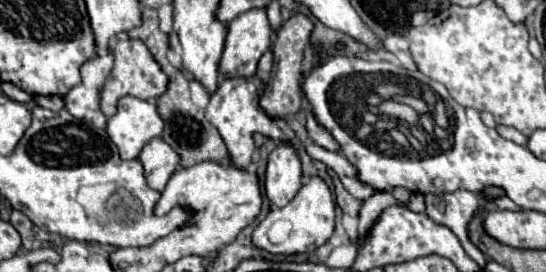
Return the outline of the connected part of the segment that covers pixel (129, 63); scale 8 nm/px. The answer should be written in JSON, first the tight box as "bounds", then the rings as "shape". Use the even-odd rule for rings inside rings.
{"bounds":[100,40,168,118],"shape":[[[118,40],[114,46],[114,56],[116,56],[114,68],[112,68],[110,76],[106,78],[106,84],[104,84],[102,94],[100,94],[100,110],[106,118],[116,114],[116,102],[122,96],[154,100],[166,92],[168,78],[160,70],[160,66],[156,64],[156,60],[152,58],[152,54],[148,52],[148,48],[144,46],[142,40]]]}

